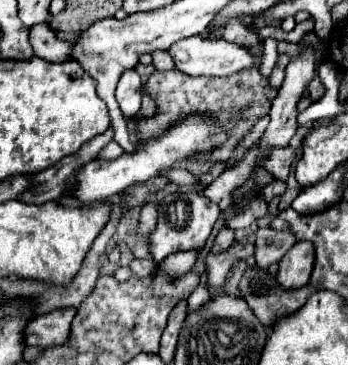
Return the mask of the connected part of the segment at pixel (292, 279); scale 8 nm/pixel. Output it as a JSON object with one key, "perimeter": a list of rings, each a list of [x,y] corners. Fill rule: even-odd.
{"perimeter":[[[300,241],[280,259],[276,283],[288,291],[300,289],[308,283],[312,265],[314,265],[314,247],[308,241]]]}

